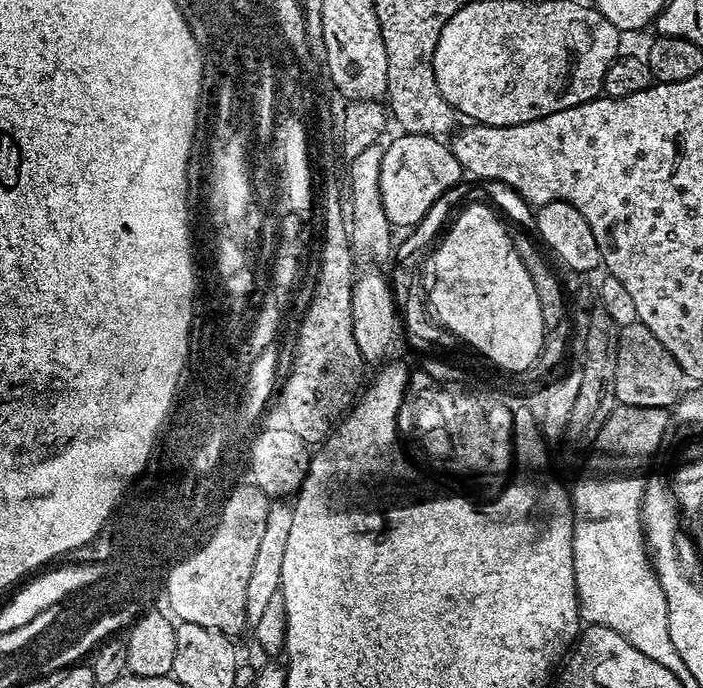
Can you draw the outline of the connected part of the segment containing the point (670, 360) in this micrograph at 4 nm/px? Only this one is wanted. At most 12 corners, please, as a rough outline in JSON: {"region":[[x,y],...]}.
{"region":[[639,322],[621,328],[617,405],[667,408],[682,366]]}

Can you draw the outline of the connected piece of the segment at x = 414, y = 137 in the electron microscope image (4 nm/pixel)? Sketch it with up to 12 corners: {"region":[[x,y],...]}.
{"region":[[413,132],[383,145],[381,200],[408,230],[455,189],[458,158]]}

